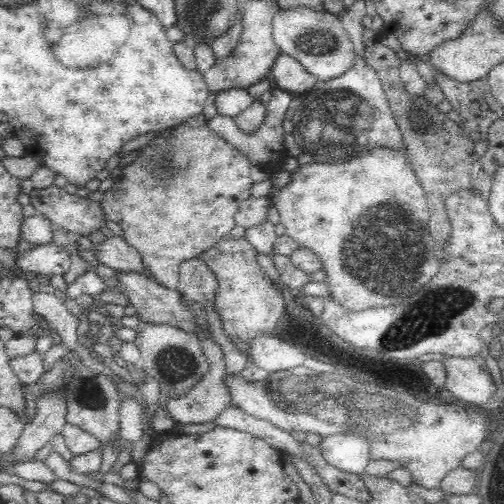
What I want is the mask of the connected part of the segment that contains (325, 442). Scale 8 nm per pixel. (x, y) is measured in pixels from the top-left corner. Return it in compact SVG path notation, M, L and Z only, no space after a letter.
M334 434L322 438L319 446L324 461L343 472L363 476L371 462L370 444L358 434Z

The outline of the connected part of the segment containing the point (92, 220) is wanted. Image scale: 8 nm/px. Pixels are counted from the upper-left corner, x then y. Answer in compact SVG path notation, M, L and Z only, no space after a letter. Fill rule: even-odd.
M52 185L34 189L29 195L29 203L37 210L37 214L46 217L54 227L61 227L67 232L88 236L108 222L101 203L91 202L88 197L68 194L64 187Z

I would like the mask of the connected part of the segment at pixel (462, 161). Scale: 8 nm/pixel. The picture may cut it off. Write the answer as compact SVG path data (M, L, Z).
M368 29L362 30L362 41L366 63L376 71L381 80L395 121L402 131L403 152L425 193L431 212L429 233L434 237L435 246L440 251L448 242L452 230L445 206L447 199L453 193L459 192L458 190L466 188L488 201L492 179L482 170L478 155L474 151L474 143L464 135L462 127L448 118L446 113L438 110L438 104L445 99L444 91L440 92L440 87L436 88L436 84L432 83L432 88L428 88L428 92L424 91L422 96L410 95L399 75L402 54L379 43L378 36Z

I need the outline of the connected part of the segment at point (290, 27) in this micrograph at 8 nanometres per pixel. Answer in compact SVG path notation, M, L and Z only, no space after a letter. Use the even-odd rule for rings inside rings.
M305 6L288 10L277 8L272 26L273 39L281 53L294 58L306 72L320 81L338 78L355 64L357 56L348 31L339 17L327 10L318 12Z

